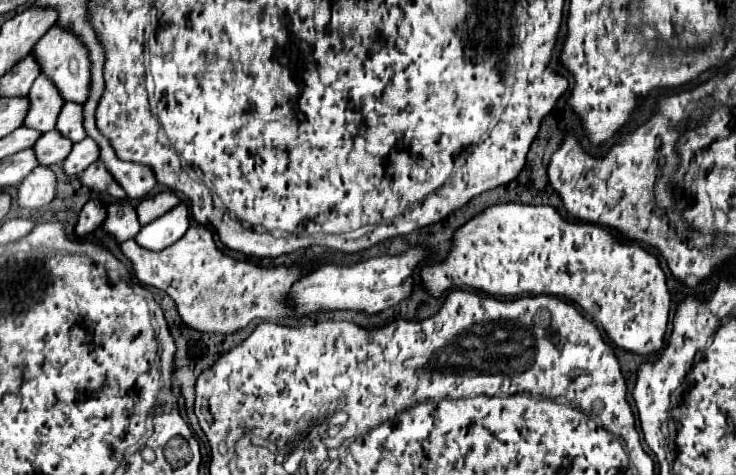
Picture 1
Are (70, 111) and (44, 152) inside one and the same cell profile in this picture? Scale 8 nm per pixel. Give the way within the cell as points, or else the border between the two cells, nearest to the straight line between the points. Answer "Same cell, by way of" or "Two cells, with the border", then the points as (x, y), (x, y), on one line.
Two cells, with the border (55, 129), (58, 130), (58, 133), (61, 133), (62, 137), (68, 138), (71, 142), (74, 143)

